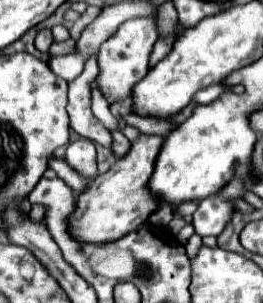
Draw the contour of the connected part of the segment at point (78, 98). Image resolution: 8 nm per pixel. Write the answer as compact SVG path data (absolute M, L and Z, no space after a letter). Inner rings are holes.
M92 55L86 59L82 75L68 85L66 111L72 131L104 147L110 147L112 145L110 131L90 111L90 81L94 81L96 75L98 75L98 57Z

